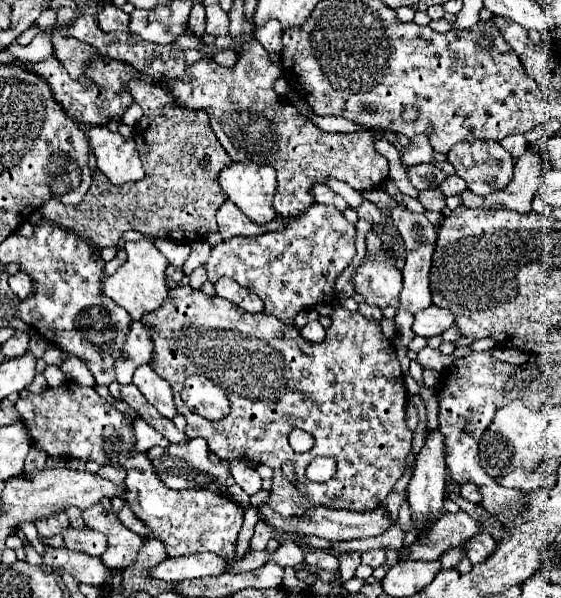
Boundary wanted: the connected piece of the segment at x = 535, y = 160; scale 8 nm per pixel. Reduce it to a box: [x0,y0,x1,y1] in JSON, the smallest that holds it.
[459,151,545,215]

